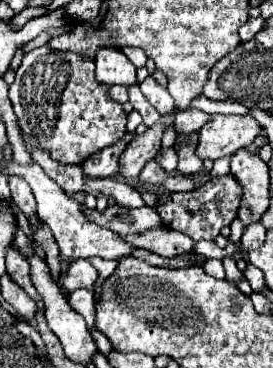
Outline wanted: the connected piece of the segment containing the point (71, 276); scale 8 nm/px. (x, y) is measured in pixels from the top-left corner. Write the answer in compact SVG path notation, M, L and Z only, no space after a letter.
M74 260L66 272L58 278L58 288L64 292L72 292L76 288L92 288L98 280L96 268L88 260Z

